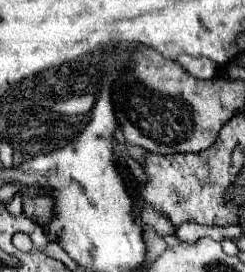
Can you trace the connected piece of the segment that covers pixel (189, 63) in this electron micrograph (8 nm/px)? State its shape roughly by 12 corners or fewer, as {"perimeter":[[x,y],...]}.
{"perimeter":[[177,58],[189,74],[209,80],[217,72],[217,64],[207,58]]}

